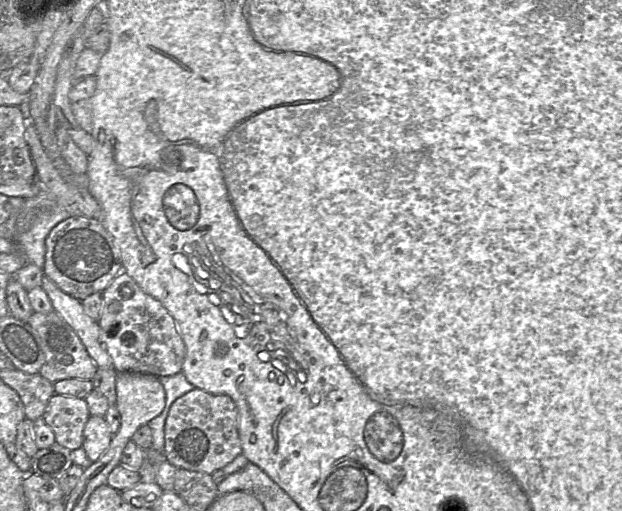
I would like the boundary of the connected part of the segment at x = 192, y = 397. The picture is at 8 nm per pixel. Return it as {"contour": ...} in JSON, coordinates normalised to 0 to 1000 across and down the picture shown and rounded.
{"contour":[[[312,759],[277,789],[265,826],[265,894],[273,908],[341,928],[387,886],[383,808],[370,777]]]}

